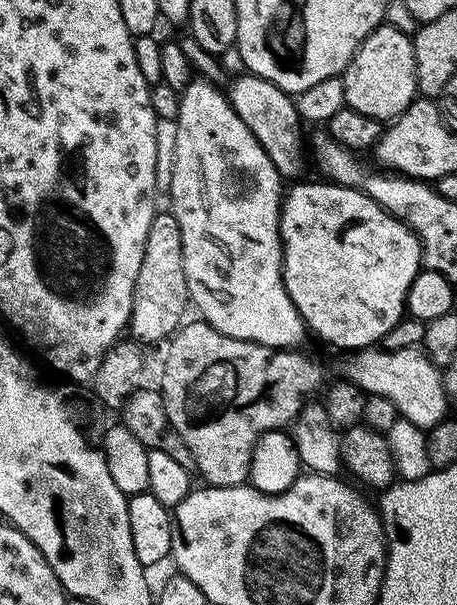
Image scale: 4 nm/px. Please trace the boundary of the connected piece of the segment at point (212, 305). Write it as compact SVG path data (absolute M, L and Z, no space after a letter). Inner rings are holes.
M195 78L180 95L176 167L172 169L172 190L168 193L168 200L172 215L176 222L180 222L184 278L188 282L193 307L198 307L202 315L199 317L205 323L220 330L220 334L228 334L228 338L240 338L269 348L297 349L301 345L298 343L308 336L308 329L282 277L280 218L284 180L217 83Z

